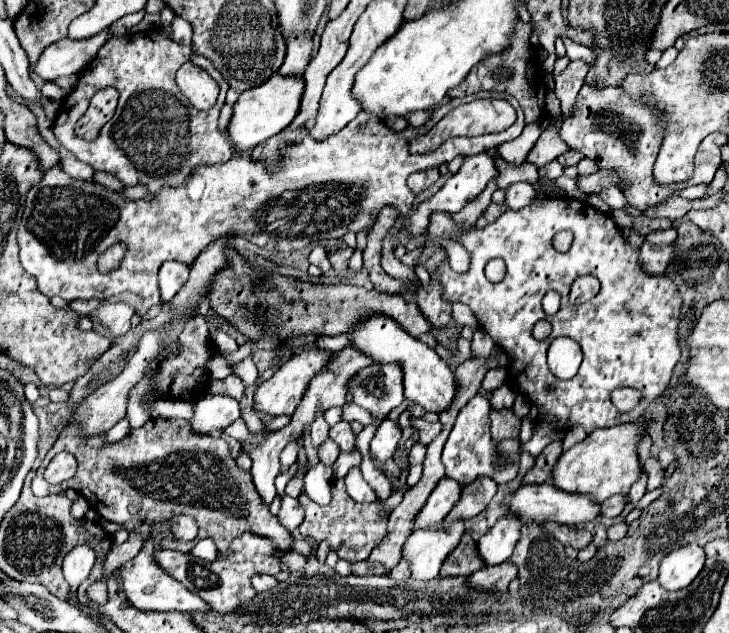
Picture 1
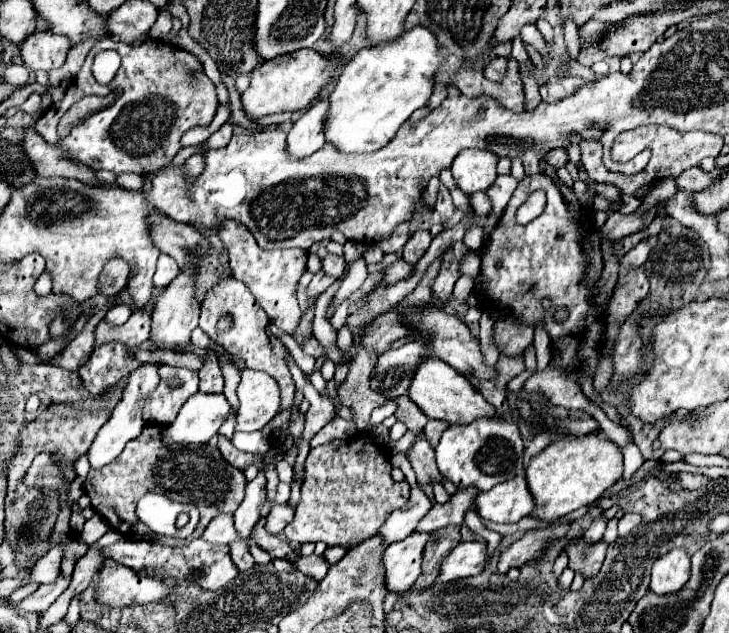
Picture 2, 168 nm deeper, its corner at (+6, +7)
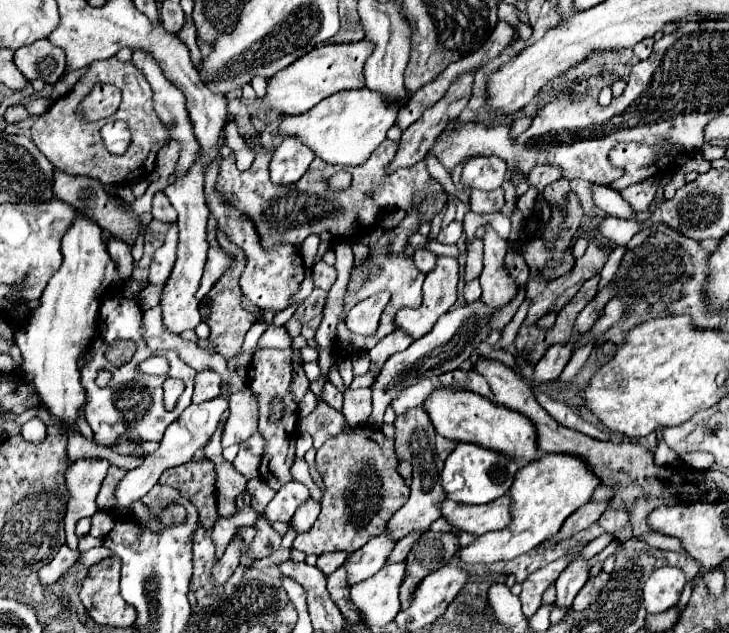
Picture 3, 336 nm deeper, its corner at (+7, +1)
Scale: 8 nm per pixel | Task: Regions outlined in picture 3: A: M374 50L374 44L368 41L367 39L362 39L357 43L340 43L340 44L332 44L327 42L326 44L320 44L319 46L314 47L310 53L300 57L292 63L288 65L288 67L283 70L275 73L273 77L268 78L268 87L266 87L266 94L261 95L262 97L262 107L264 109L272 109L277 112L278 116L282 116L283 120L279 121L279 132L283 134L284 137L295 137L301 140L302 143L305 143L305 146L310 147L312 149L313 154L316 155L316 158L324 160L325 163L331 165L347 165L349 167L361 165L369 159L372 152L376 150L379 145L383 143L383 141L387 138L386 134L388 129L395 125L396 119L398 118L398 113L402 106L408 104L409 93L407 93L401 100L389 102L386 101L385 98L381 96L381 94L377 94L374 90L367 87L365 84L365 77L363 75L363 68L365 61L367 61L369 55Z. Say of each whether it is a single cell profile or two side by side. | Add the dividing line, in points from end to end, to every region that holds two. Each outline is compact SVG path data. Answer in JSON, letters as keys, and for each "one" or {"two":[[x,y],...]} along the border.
{"A":{"two":[[365,84],[333,92],[308,110],[283,117]]}}

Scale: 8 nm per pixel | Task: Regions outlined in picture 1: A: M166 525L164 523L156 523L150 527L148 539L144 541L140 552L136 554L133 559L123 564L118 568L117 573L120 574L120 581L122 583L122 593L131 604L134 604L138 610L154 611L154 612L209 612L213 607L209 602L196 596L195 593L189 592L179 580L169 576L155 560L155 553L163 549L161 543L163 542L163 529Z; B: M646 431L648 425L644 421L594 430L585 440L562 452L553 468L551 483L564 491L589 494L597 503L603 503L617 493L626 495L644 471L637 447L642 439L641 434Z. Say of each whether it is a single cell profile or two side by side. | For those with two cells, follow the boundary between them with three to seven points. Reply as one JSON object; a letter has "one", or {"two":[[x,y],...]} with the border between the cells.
{"A":"one","B":"one"}

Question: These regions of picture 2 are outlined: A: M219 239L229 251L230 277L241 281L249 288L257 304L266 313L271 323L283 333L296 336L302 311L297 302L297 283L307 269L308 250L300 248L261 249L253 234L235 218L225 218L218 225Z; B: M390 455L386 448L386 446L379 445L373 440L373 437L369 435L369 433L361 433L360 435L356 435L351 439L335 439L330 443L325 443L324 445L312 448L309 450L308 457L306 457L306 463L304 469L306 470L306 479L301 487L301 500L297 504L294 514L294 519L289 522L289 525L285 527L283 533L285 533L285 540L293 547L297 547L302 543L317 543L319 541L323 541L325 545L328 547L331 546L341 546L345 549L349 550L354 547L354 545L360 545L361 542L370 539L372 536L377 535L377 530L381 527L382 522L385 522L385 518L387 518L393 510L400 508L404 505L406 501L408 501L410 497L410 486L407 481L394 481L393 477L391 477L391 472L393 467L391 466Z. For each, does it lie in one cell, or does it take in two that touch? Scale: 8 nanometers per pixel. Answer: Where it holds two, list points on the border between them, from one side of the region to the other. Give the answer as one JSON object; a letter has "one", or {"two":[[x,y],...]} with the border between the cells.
{"A":"one","B":"one"}

